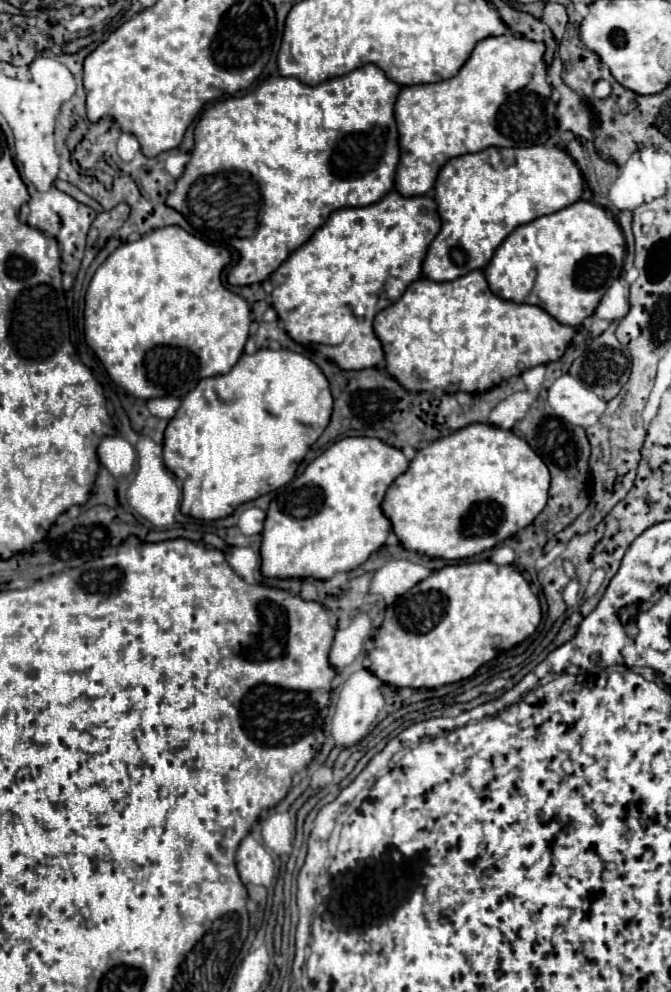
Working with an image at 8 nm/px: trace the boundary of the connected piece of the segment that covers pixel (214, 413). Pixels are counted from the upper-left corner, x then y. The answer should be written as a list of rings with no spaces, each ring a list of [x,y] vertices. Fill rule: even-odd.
[[[260,349],[256,355],[242,355],[230,373],[202,379],[184,399],[164,433],[164,463],[184,481],[182,513],[196,519],[228,517],[238,505],[276,491],[290,483],[306,451],[328,427],[332,415],[332,393],[320,367],[288,349]],[[228,391],[238,391],[234,397]]]

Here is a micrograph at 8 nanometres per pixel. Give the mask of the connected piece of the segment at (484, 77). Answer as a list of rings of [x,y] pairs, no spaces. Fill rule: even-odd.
[[[486,37],[476,43],[470,59],[452,79],[402,87],[394,109],[402,151],[396,173],[396,191],[404,197],[432,191],[442,165],[458,155],[478,153],[486,147],[530,147],[546,143],[556,133],[556,101],[552,99],[552,87],[548,83],[546,63],[542,57],[544,45],[526,41],[526,37]]]

